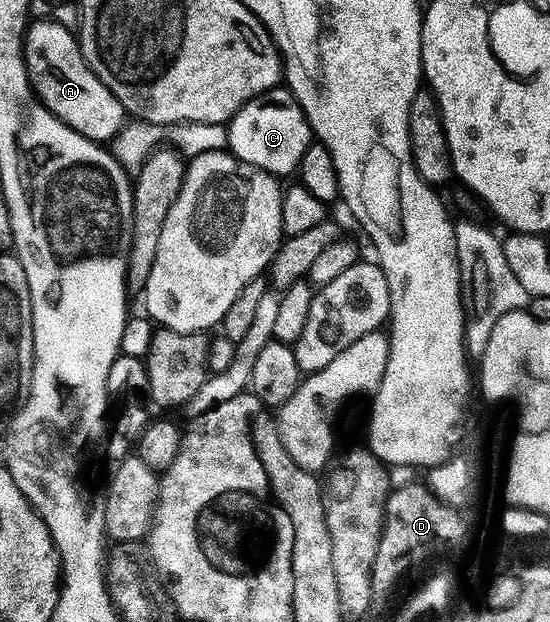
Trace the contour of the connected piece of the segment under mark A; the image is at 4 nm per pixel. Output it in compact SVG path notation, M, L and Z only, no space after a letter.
M55 18L33 19L24 34L24 61L28 81L36 99L50 110L66 126L70 126L87 140L97 143L115 141L126 126L126 113L122 102L110 94L110 90L90 70L80 50L77 33L67 24Z

